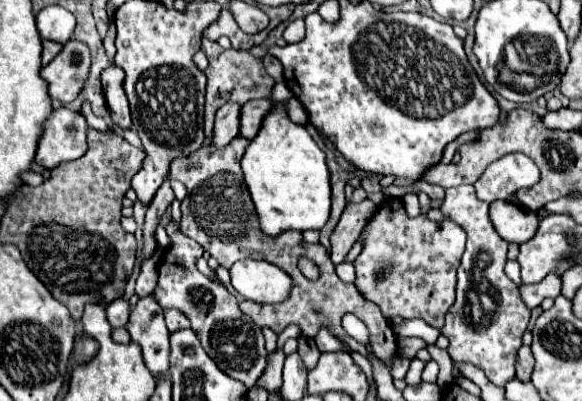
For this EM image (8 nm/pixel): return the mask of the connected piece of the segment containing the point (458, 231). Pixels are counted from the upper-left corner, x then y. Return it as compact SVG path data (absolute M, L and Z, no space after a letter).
M391 198L385 206L377 206L371 222L365 224L361 234L363 250L357 256L355 270L357 280L355 286L361 292L361 296L373 304L377 304L387 320L393 316L399 318L421 318L433 328L441 328L445 322L445 314L455 302L455 282L457 282L457 266L461 262L461 256L465 252L465 232L459 224L447 220L447 222L431 222L425 216L409 218L403 202L397 198Z

